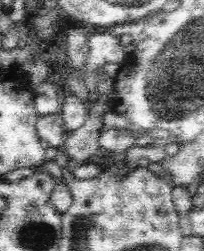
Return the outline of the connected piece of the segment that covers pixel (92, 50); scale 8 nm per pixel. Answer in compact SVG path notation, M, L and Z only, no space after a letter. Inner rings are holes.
M99 31L89 34L87 38L87 72L93 72L95 68L105 64L122 64L127 58L123 46L119 43L120 37L107 31Z

